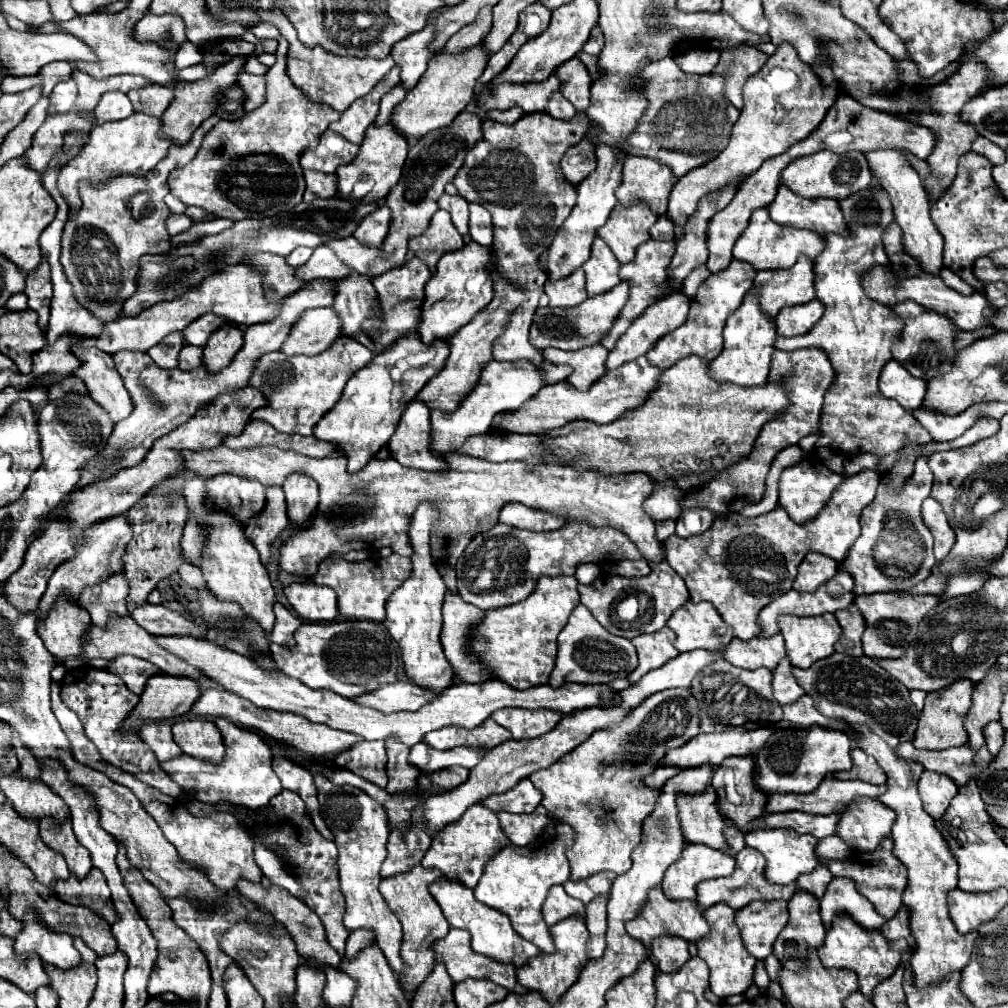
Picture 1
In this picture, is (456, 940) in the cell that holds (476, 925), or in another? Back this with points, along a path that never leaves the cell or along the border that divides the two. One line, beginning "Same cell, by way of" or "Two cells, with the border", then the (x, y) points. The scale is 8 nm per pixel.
Two cells, with the border (451, 928), (470, 932), (471, 947), (474, 949), (474, 952), (487, 956), (487, 959), (494, 959), (497, 963), (511, 964), (516, 970)

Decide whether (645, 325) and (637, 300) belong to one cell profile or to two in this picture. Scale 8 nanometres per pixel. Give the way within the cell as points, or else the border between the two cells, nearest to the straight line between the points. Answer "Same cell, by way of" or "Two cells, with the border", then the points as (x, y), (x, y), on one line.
Two cells, with the border (609, 352), (614, 350), (618, 338), (626, 332), (631, 323), (637, 320), (657, 300)

